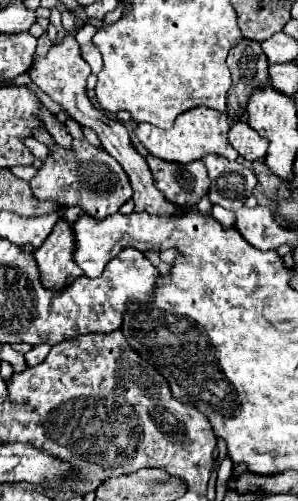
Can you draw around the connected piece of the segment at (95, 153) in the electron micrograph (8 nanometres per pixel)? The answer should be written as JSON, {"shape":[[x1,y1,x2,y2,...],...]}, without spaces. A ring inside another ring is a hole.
{"shape":[[75,140,71,152,63,152,57,144,51,146,51,156,43,162,43,168,29,180,29,184,39,200,55,200,63,206,81,206,87,214,99,220,119,212,119,208,133,196,131,182,121,164,105,150,91,146,87,140]]}

